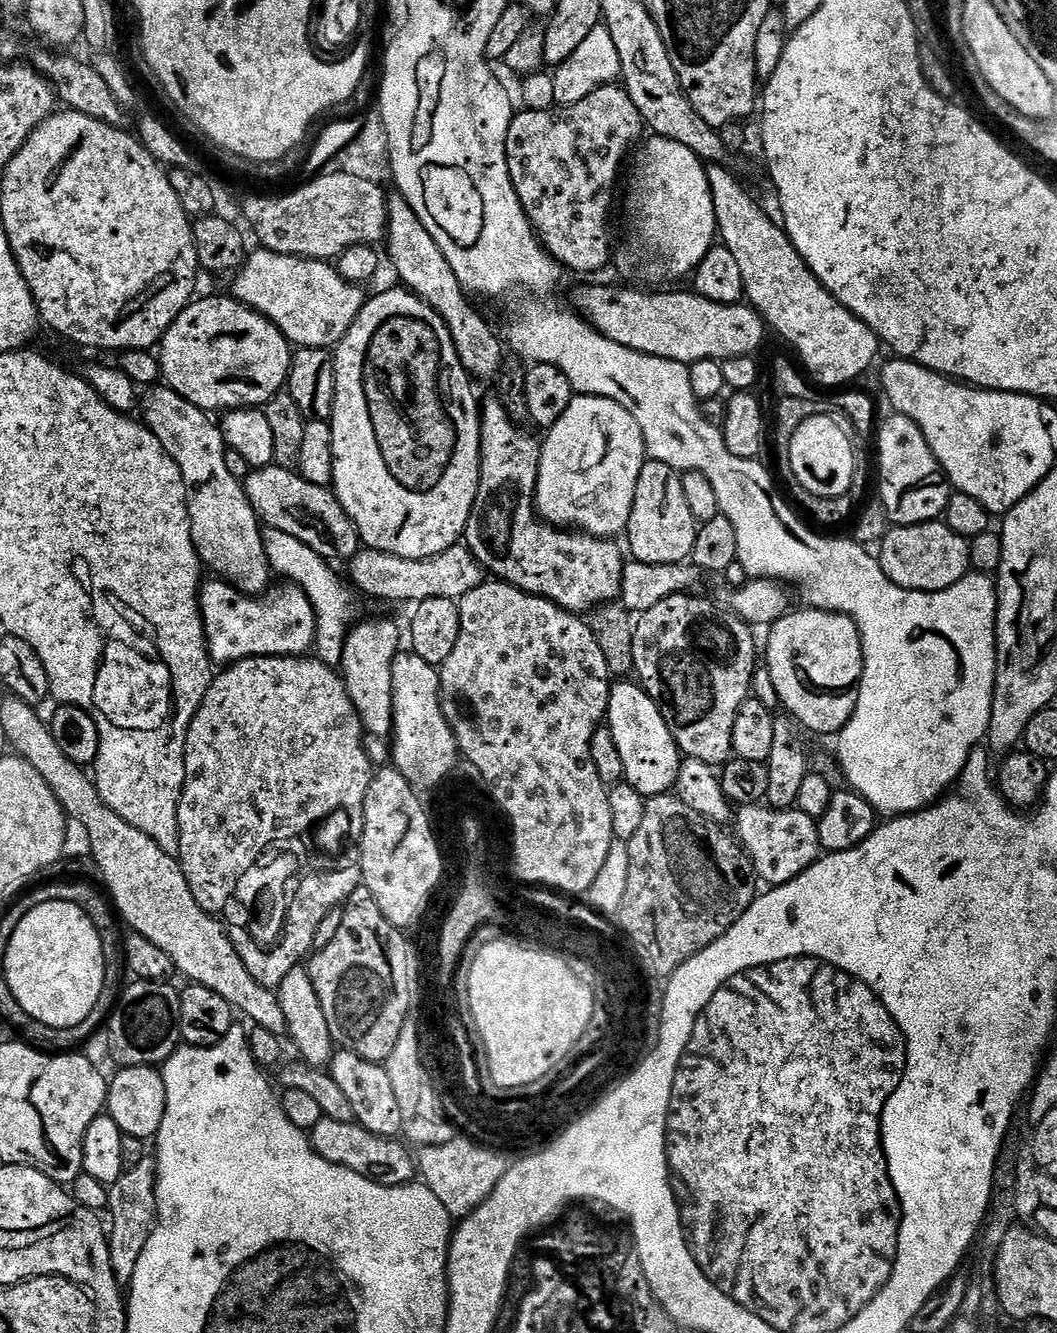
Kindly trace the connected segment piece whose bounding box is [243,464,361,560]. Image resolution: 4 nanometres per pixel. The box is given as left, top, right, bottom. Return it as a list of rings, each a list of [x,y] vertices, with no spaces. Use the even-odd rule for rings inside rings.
[[[275,464],[253,469],[243,486],[252,508],[267,527],[291,534],[327,560],[338,557],[348,560],[359,552],[361,542],[356,529],[329,487],[315,486],[301,478],[295,469]]]

